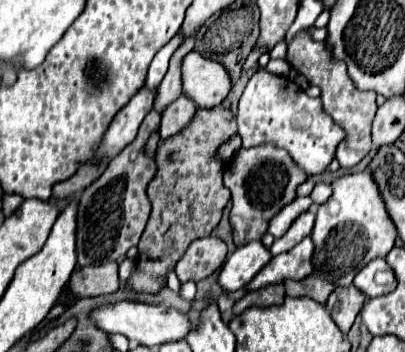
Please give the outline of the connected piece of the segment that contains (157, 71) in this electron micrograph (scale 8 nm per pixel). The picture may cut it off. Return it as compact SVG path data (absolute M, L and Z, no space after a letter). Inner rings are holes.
M176 35L172 41L168 41L158 53L156 53L156 57L152 59L152 63L150 63L150 67L148 67L148 75L146 75L146 83L144 83L144 87L148 89L156 89L158 85L160 85L160 81L164 79L164 75L166 75L166 71L168 71L168 61L170 61L170 57L172 57L172 53L180 47L180 43L182 43L182 39L180 39L180 35Z

